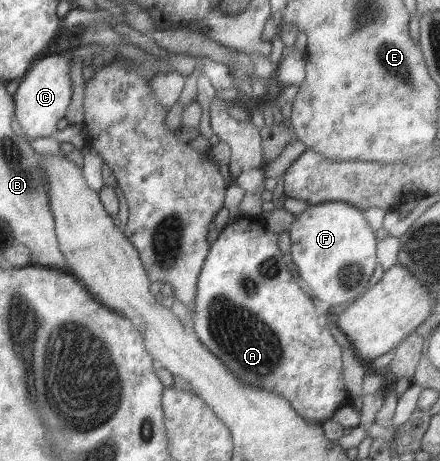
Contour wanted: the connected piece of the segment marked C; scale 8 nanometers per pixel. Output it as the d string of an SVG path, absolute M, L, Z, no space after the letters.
M53 55L43 59L37 67L23 79L17 94L17 116L21 129L33 139L55 137L59 133L59 123L67 117L69 105L73 103L73 79L71 79L71 59L63 55Z

